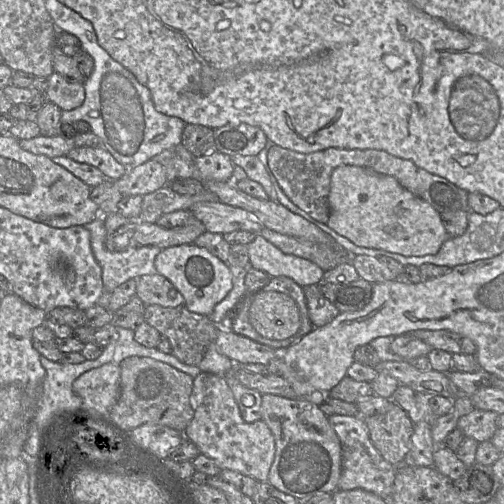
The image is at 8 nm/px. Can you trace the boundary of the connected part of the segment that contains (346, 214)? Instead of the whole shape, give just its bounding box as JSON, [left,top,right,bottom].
[328,167,448,256]

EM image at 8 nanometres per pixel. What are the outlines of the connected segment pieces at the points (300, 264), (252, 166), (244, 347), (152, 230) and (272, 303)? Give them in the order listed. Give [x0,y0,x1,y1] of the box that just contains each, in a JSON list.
[[247,234,324,287],[231,139,276,201],[215,327,276,365],[105,215,206,252],[249,291,300,340]]

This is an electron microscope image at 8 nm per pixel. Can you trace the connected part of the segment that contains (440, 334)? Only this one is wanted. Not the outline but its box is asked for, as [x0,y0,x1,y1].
[410,330,476,354]

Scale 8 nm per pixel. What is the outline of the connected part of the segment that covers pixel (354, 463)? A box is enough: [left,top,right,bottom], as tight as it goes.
[328,414,395,502]

